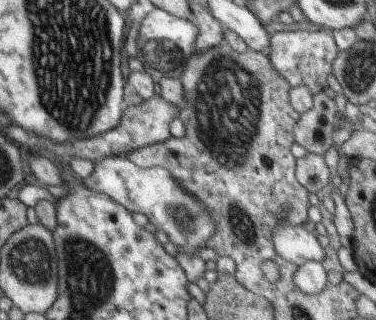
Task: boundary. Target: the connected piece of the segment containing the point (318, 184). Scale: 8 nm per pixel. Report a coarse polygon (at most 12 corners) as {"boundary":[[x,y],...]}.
{"boundary":[[306,152],[298,159],[298,181],[318,194],[331,173],[322,155]]}

